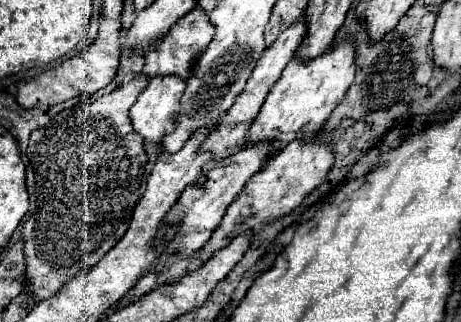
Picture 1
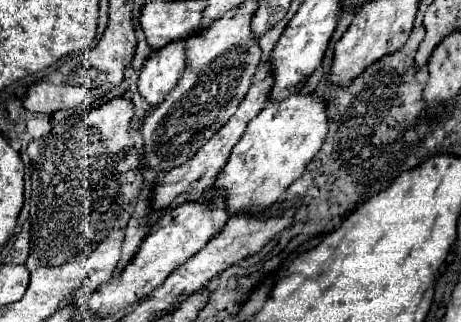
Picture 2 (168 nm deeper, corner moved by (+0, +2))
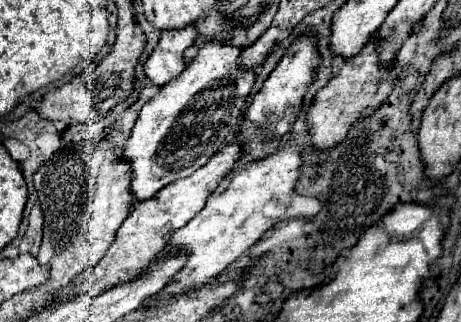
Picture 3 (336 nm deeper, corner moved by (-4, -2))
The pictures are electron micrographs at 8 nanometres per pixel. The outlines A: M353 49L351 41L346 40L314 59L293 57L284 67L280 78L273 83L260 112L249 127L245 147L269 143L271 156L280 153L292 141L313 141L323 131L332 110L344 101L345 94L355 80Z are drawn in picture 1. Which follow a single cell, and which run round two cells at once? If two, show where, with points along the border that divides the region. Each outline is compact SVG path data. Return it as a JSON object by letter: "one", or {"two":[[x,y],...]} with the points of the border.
{"A":"one"}

